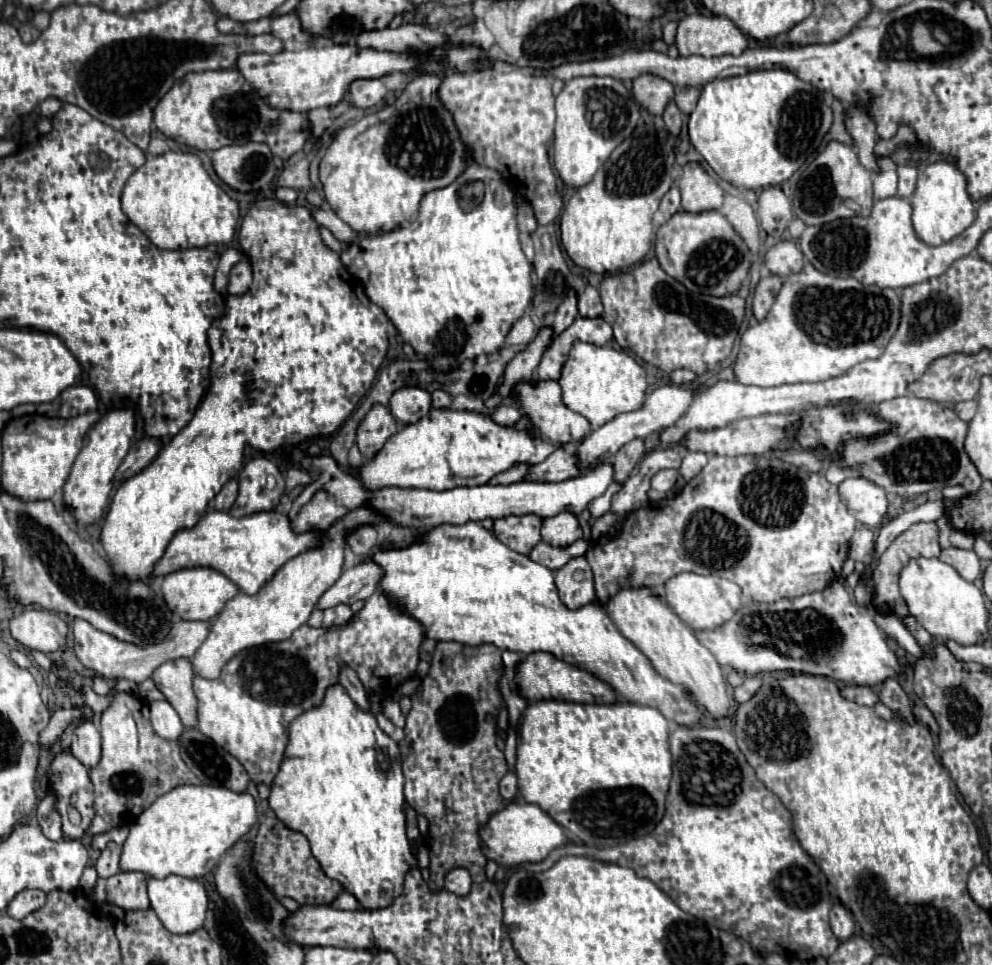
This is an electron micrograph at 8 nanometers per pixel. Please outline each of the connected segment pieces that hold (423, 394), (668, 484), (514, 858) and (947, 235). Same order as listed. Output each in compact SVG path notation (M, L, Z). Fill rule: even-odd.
M404 387L402 391L396 391L390 399L392 415L404 425L416 423L418 419L428 415L430 409L432 409L432 397L428 391L420 387Z
M662 469L662 471L658 471L652 477L652 485L650 485L650 491L648 491L650 501L664 499L668 495L668 491L672 489L672 485L676 483L676 479L678 479L678 471L674 471L674 469Z
M510 803L498 813L494 813L486 827L480 829L484 843L484 855L498 865L520 865L520 863L540 863L554 849L568 845L570 839L566 831L546 815L538 805L532 803Z
M946 161L932 163L924 169L924 173L918 177L916 191L910 199L912 203L912 223L916 235L926 243L926 245L942 245L948 243L950 239L958 237L970 223L974 223L974 205L970 195L966 193L966 177L962 171Z

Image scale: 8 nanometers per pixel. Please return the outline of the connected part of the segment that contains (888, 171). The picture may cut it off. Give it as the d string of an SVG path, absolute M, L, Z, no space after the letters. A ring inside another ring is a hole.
M884 163L878 173L874 173L872 183L874 183L874 199L886 199L896 195L896 165L894 163Z

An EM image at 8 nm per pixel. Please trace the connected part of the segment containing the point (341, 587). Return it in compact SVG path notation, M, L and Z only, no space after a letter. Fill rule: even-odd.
M366 557L356 567L344 569L338 581L320 597L316 607L330 609L336 607L338 603L352 605L354 601L360 599L366 601L378 589L380 577L382 577L382 569L370 557Z

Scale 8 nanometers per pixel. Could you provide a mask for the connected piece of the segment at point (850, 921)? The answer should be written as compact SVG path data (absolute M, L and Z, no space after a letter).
M834 905L832 907L832 911L830 911L830 925L832 925L832 933L840 941L850 939L854 935L854 929L856 929L854 917L852 917L852 913L844 905Z

